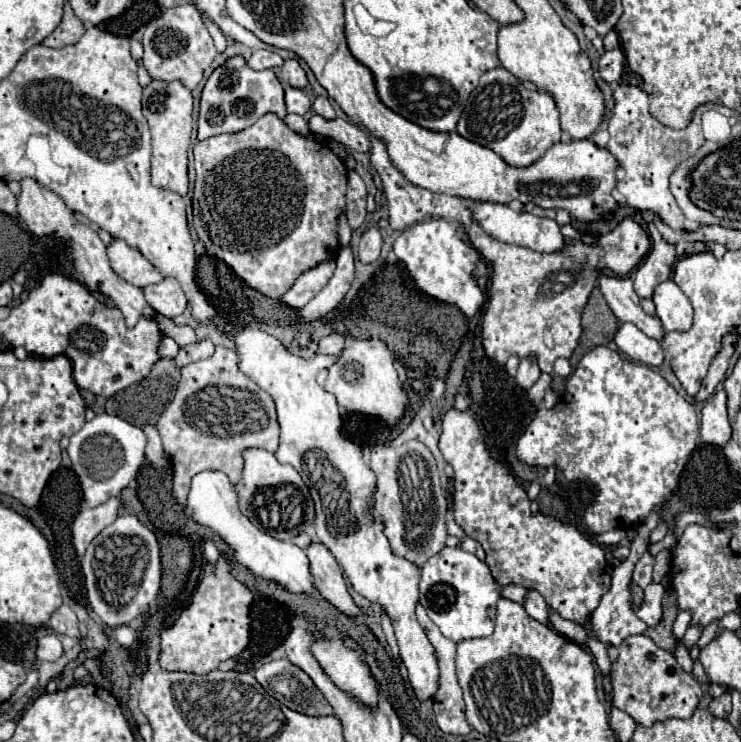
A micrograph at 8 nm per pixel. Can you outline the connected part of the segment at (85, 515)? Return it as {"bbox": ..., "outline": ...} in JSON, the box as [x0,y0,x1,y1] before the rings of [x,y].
{"bbox":[73,498,119,556],"outline":[[[111,498],[111,502],[105,502],[103,506],[97,508],[81,508],[75,522],[73,522],[73,546],[77,556],[85,554],[87,546],[91,544],[91,540],[111,522],[115,522],[117,518],[117,510],[119,510],[119,498]]]}

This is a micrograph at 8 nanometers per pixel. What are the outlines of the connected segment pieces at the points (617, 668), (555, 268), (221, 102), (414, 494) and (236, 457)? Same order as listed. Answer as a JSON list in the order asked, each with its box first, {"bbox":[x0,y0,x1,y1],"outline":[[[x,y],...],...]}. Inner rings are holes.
[{"bbox":[611,634,703,726],"outline":[[[637,634],[621,642],[619,660],[611,670],[613,682],[613,704],[627,712],[637,724],[653,726],[669,718],[691,718],[703,696],[701,684],[687,674],[675,660],[675,656],[659,648],[651,638]]]},{"bbox":[469,218,649,374],"outline":[[[623,218],[609,234],[601,234],[599,242],[585,246],[569,242],[553,254],[533,252],[523,246],[511,246],[487,238],[475,222],[469,230],[473,248],[493,268],[488,300],[481,317],[481,340],[489,358],[505,364],[509,356],[535,358],[541,372],[551,374],[557,358],[571,358],[581,336],[581,312],[597,282],[599,270],[613,270],[617,276],[627,276],[647,254],[649,234],[631,218]]]},{"bbox":[199,56,285,140],"outline":[[[233,56],[225,64],[213,70],[201,92],[201,112],[199,112],[199,140],[209,136],[239,132],[255,124],[263,114],[273,112],[285,118],[283,88],[273,70],[253,70],[247,66],[243,56]]]},{"bbox":[369,440,447,568],"outline":[[[409,440],[399,448],[375,446],[375,448],[371,448],[371,454],[369,454],[369,468],[373,470],[373,474],[377,478],[373,504],[371,504],[373,522],[383,524],[383,532],[389,538],[393,554],[397,554],[397,556],[409,560],[411,564],[415,564],[417,568],[421,568],[433,554],[443,550],[445,540],[447,540],[447,530],[445,530],[447,498],[439,484],[439,472],[437,472],[431,450],[425,444],[421,444],[419,440]]]},{"bbox":[157,346,279,506],"outline":[[[217,346],[215,354],[211,358],[183,366],[175,398],[157,422],[157,430],[161,434],[163,448],[169,456],[169,460],[173,462],[173,492],[181,506],[185,506],[187,486],[199,470],[223,470],[233,482],[239,482],[245,450],[261,448],[267,452],[277,452],[279,424],[277,424],[275,404],[271,402],[271,396],[267,392],[259,390],[259,386],[255,386],[255,382],[251,382],[245,374],[239,372],[237,360],[239,358],[233,348]]]}]

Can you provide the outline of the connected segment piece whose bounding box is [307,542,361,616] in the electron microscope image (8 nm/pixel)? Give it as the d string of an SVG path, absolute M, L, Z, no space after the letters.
M313 542L307 548L307 556L311 562L311 574L317 590L325 600L329 600L339 612L347 616L361 616L361 610L353 602L351 594L347 592L343 570L337 564L335 556L319 542Z

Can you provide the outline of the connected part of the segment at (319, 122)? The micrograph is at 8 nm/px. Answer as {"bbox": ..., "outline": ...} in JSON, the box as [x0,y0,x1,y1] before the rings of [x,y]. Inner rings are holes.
{"bbox":[307,114,371,152],"outline":[[[313,114],[307,124],[309,124],[309,130],[313,134],[333,138],[333,140],[345,144],[353,152],[369,152],[369,148],[371,148],[369,136],[365,134],[365,130],[359,128],[357,124],[353,124],[353,122],[343,120],[343,118],[327,120],[327,118],[319,116],[319,114]]]}

